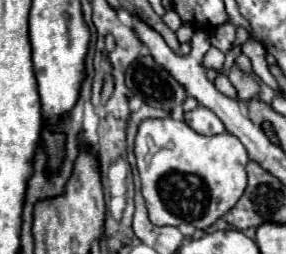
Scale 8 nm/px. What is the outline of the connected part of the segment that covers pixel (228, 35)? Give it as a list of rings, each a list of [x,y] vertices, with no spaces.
[[[227,20],[227,24],[223,24],[223,28],[215,28],[215,32],[211,32],[211,46],[219,48],[223,54],[227,54],[235,42],[235,24],[231,20]]]

